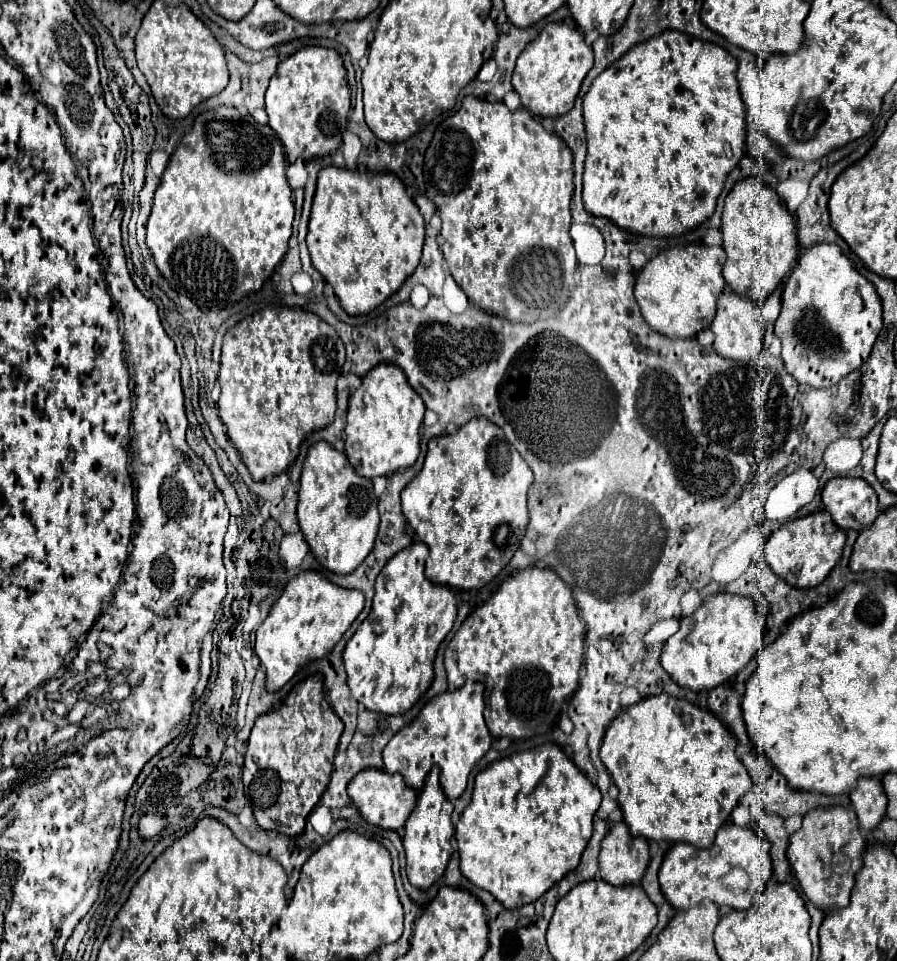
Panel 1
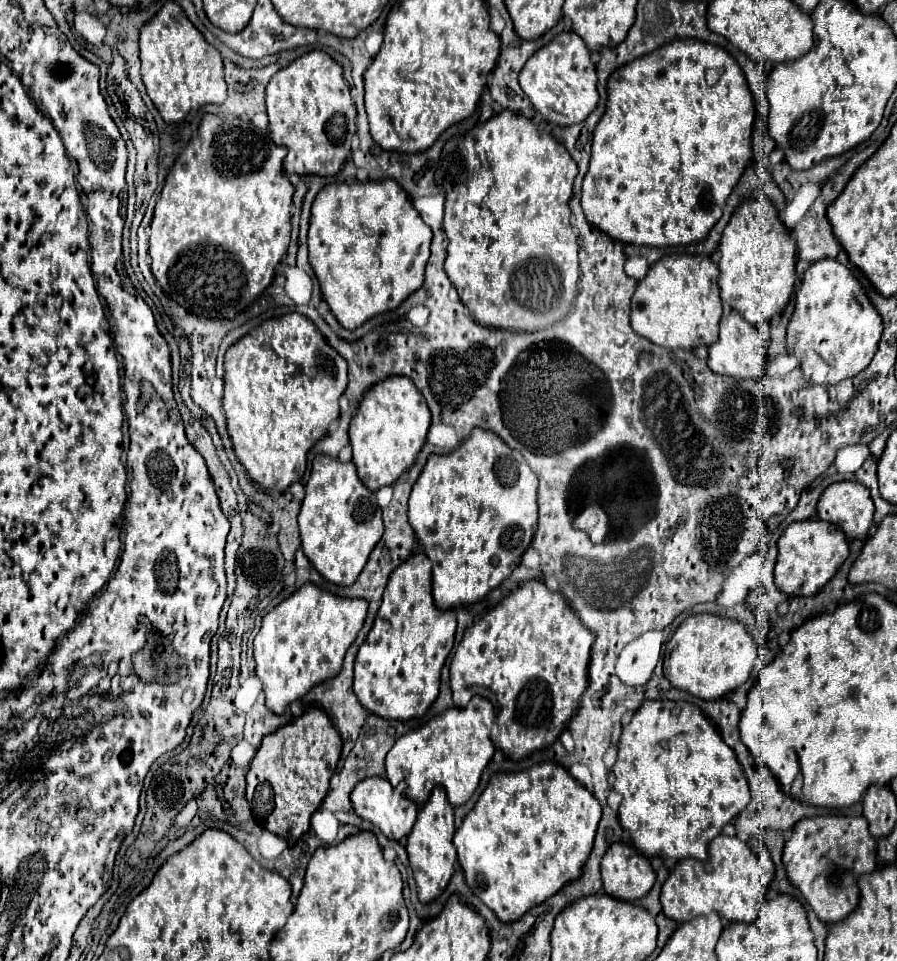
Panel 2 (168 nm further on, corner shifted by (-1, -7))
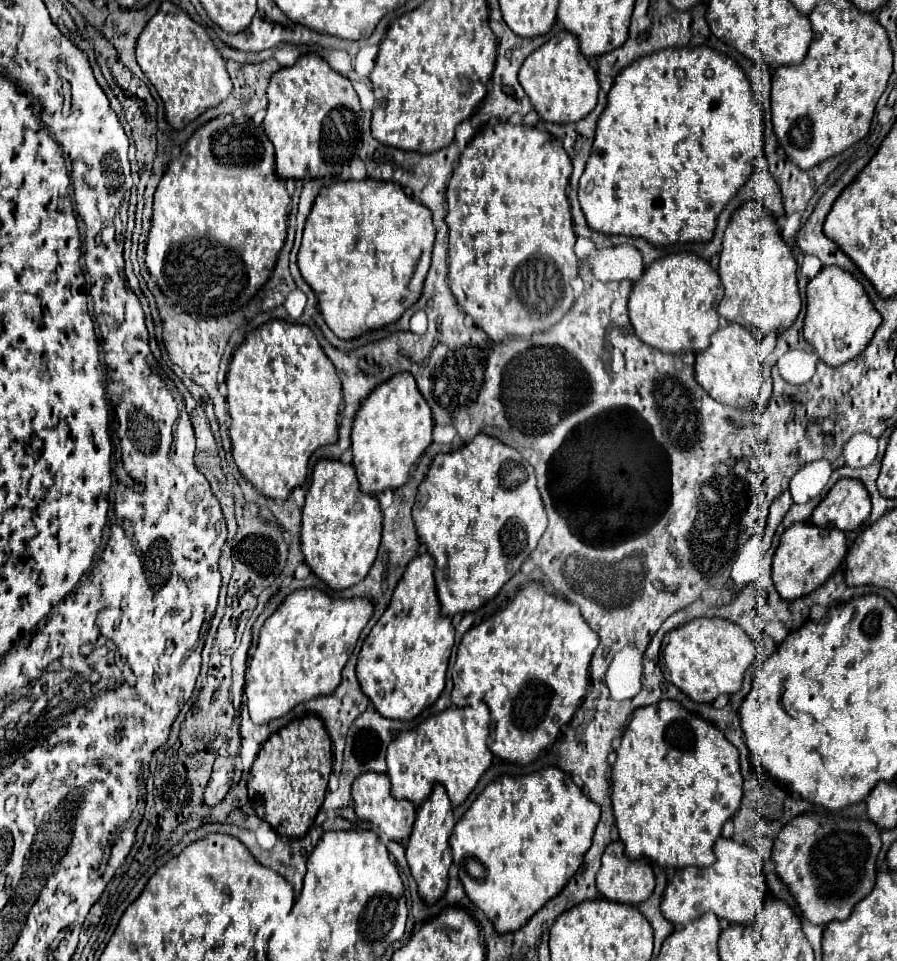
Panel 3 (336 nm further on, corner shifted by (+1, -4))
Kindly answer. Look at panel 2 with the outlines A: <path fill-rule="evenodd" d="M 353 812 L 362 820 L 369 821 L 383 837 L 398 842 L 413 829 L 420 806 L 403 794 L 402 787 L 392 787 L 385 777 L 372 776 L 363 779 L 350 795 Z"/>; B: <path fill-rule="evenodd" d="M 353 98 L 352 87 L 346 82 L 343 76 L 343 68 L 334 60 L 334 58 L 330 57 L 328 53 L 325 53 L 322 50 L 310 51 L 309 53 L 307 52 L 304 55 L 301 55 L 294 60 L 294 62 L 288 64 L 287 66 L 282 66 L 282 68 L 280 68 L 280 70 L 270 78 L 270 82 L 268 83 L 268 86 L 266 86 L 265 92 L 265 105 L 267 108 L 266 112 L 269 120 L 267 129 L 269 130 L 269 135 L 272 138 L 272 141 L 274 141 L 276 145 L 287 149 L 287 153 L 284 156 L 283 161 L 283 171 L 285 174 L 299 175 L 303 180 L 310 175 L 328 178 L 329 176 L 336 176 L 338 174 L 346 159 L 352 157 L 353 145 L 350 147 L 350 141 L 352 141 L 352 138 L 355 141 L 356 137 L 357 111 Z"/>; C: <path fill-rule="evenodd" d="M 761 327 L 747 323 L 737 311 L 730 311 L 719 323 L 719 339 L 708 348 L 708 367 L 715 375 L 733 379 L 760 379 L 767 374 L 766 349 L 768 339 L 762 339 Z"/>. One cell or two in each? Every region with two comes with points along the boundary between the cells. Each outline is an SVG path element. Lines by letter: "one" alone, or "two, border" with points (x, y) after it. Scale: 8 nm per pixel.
A: one
B: one
C: one

